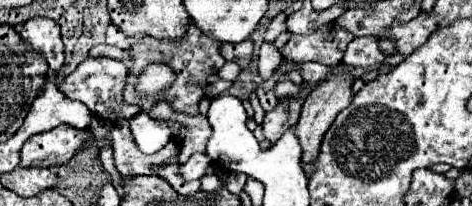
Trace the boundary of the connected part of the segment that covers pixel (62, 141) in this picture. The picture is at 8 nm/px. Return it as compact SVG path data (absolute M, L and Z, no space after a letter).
M61 124L49 132L41 132L31 136L21 150L21 166L39 166L39 168L49 168L49 166L61 166L67 164L79 150L85 148L95 140L89 132L75 130L67 124Z

